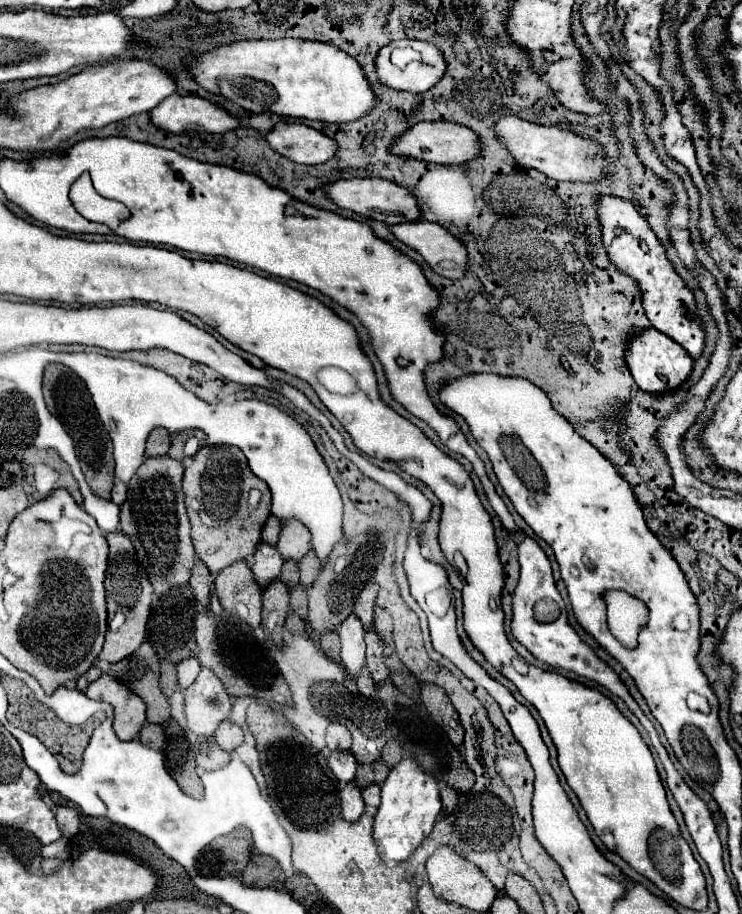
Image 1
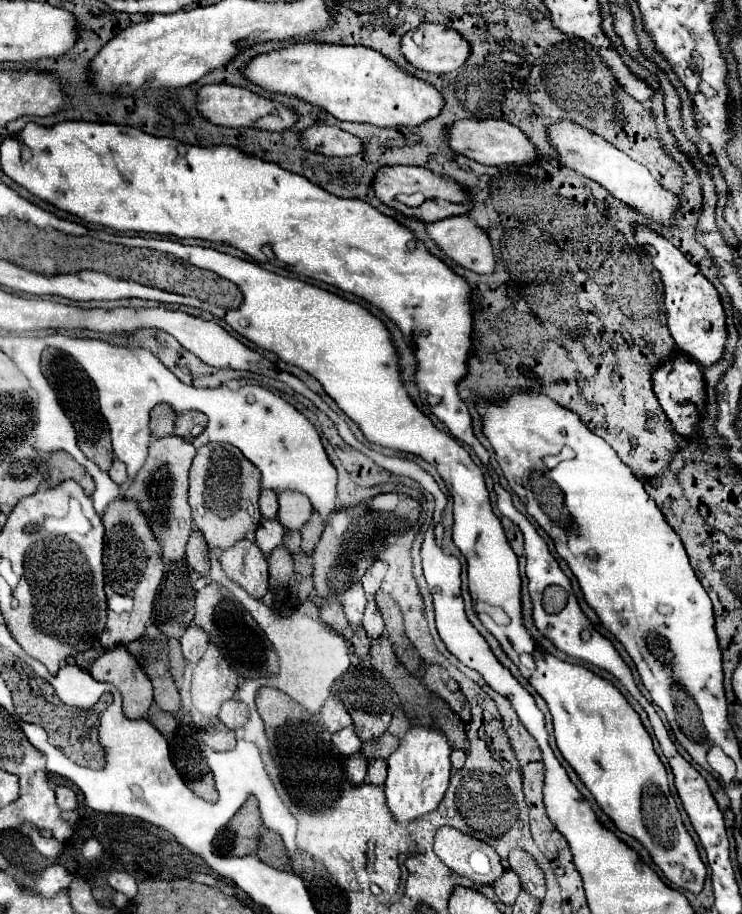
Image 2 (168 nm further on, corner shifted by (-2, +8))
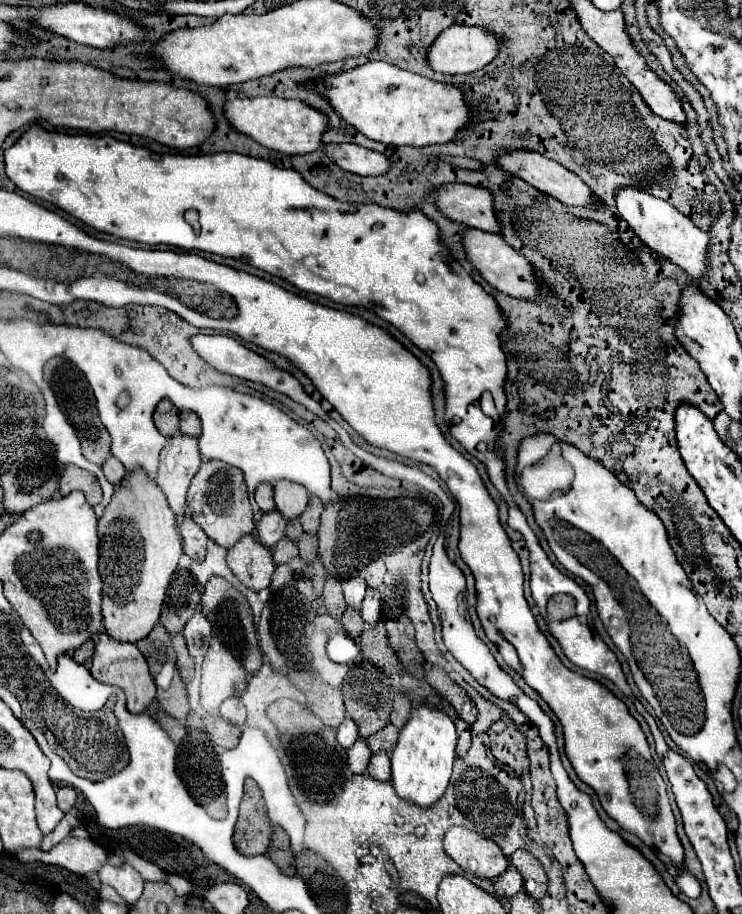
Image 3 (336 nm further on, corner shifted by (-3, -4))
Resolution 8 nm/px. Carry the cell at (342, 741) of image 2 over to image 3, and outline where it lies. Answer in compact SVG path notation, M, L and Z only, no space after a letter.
M345 719L339 729L337 729L337 741L343 745L343 747L351 747L355 743L355 739L359 737L359 731L357 731L357 725L353 719Z

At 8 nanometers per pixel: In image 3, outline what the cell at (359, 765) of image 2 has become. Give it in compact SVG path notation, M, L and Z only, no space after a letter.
M359 737L349 749L347 749L347 763L353 773L365 773L367 763L371 757L371 749L367 747L367 741Z

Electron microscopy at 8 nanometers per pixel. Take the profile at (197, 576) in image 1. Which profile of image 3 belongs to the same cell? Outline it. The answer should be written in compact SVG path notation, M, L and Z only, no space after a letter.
M185 513L179 521L181 525L181 537L183 537L183 551L191 559L203 559L205 557L205 545L207 545L207 535L203 529L191 519L189 513Z

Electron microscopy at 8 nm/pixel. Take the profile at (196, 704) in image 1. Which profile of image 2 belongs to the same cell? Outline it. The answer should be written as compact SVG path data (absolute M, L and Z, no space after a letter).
M210 643L192 675L194 709L204 717L218 717L222 703L232 699L236 689L238 675L230 669L228 661L220 655L216 645Z

